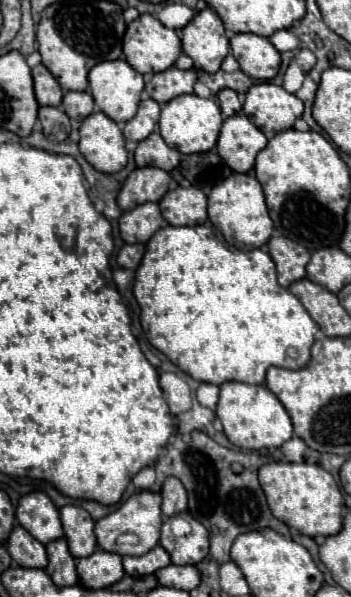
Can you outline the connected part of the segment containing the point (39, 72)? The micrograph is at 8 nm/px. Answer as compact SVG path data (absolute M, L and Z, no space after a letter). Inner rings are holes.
M37 65L31 69L31 75L33 75L33 89L35 89L37 103L59 107L63 101L63 91L61 91L59 83L55 81L55 77L47 71L47 67Z

